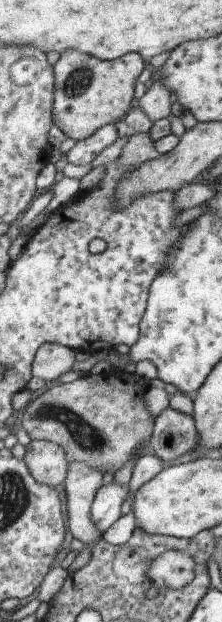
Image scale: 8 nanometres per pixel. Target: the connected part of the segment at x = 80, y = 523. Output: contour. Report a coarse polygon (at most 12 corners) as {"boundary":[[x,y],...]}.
{"boundary":[[70,463],[65,482],[69,528],[84,548],[67,568],[84,568],[92,543],[104,535],[94,503],[104,488],[103,469]]}

